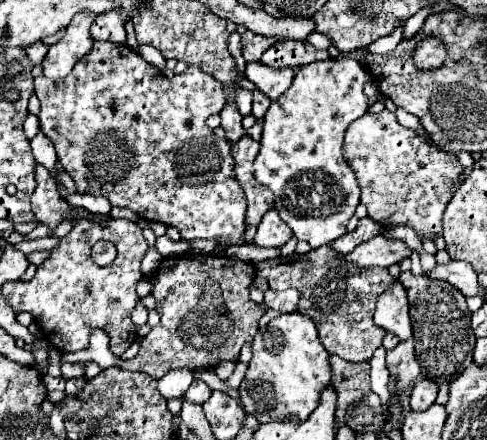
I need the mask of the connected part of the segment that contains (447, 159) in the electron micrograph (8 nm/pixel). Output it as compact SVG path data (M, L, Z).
M383 110L381 114L367 112L355 122L351 122L345 132L343 154L361 186L361 204L367 206L367 212L375 222L379 222L385 228L405 224L411 226L419 238L429 238L429 240L441 234L441 216L453 192L461 184L459 174L463 172L463 166L459 164L455 154L443 152L437 146L429 146L415 130L403 128L397 122L395 114L389 110Z

